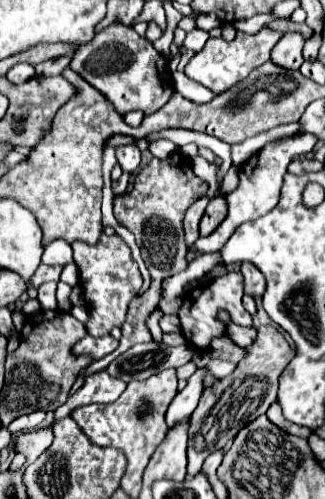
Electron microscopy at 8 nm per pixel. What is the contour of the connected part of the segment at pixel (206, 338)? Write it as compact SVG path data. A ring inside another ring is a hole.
M228 271L226 275L218 277L216 281L188 291L184 297L184 303L180 307L180 313L178 313L182 333L188 339L188 343L192 343L198 351L208 351L212 339L226 335L228 323L218 319L218 311L222 311L222 309L230 313L230 323L236 323L240 327L252 327L252 315L242 307L242 295L244 295L242 273L236 273L236 271Z

